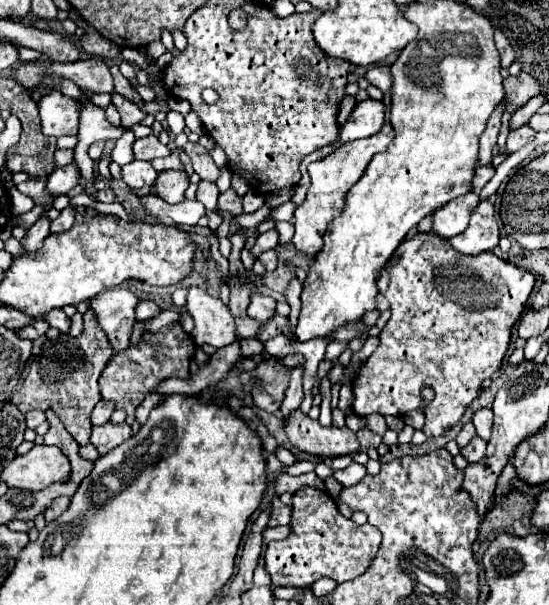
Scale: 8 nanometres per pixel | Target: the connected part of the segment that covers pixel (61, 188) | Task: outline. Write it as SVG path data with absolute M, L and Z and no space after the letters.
M76 161L56 167L56 171L48 177L48 191L52 191L52 195L62 195L68 193L74 185L80 183L80 171L76 167Z

